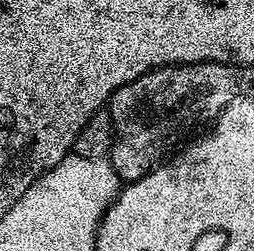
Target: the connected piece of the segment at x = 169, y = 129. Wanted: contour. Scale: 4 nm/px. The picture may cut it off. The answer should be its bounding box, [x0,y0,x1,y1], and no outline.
[109,62,235,181]

